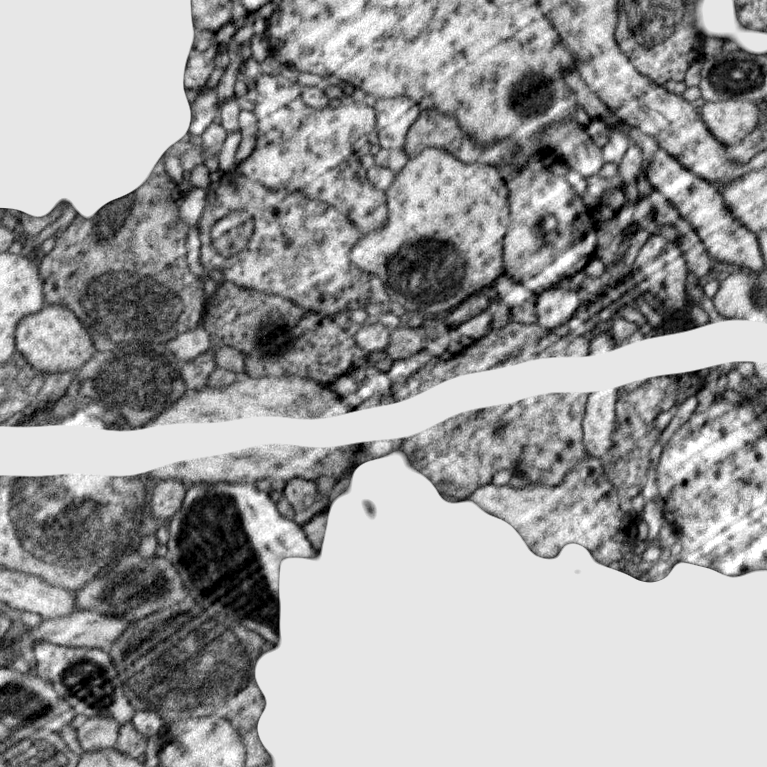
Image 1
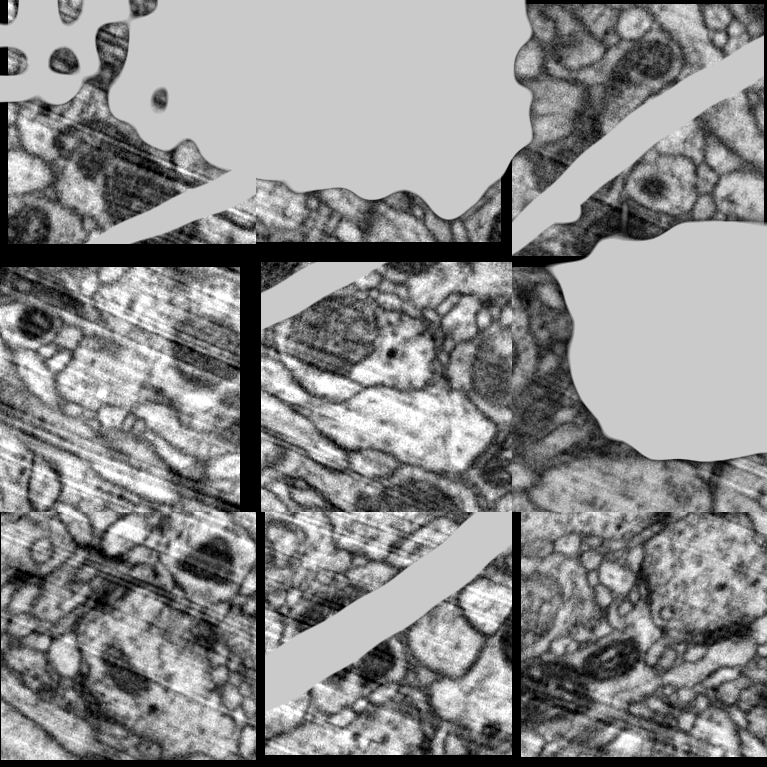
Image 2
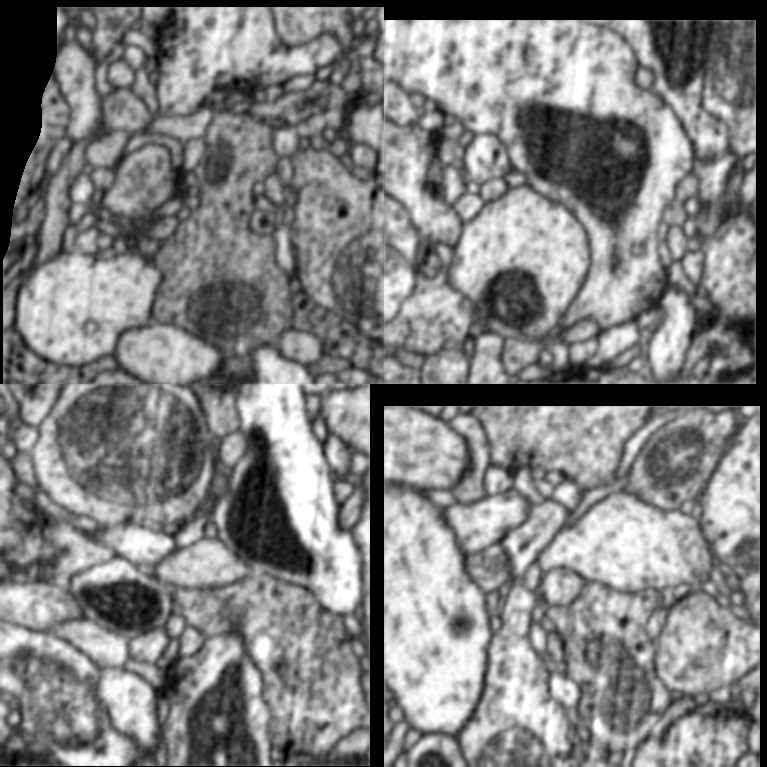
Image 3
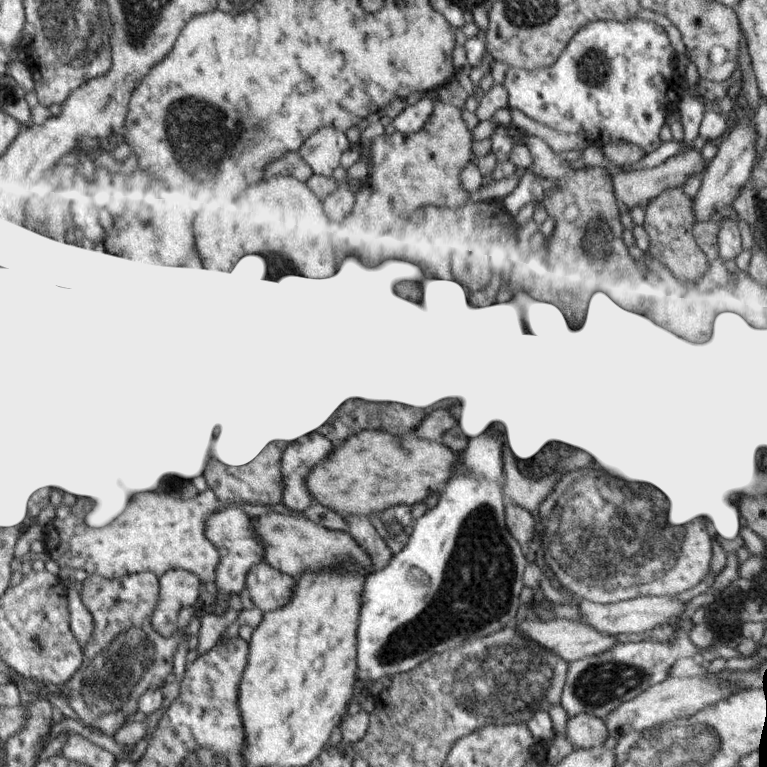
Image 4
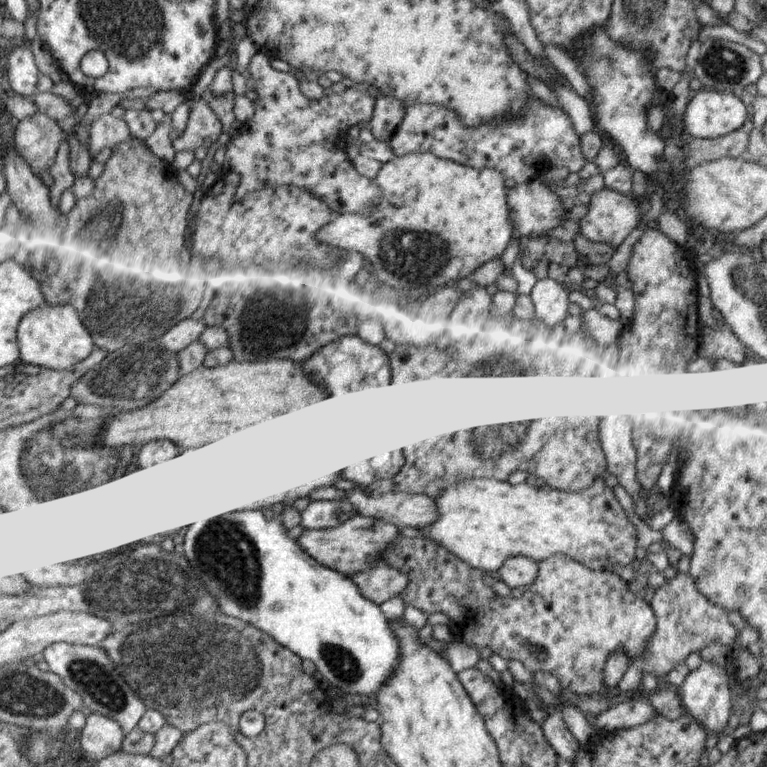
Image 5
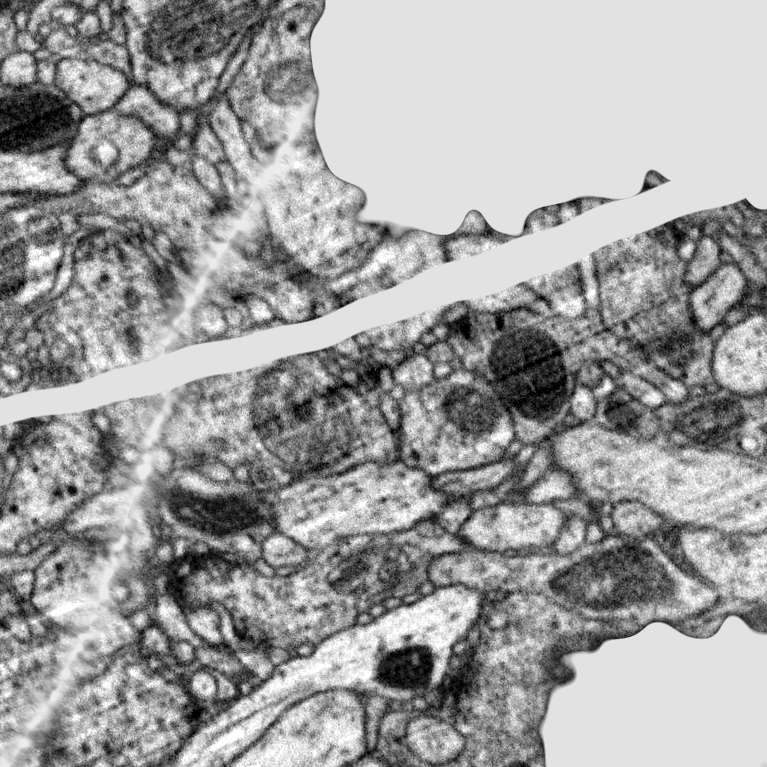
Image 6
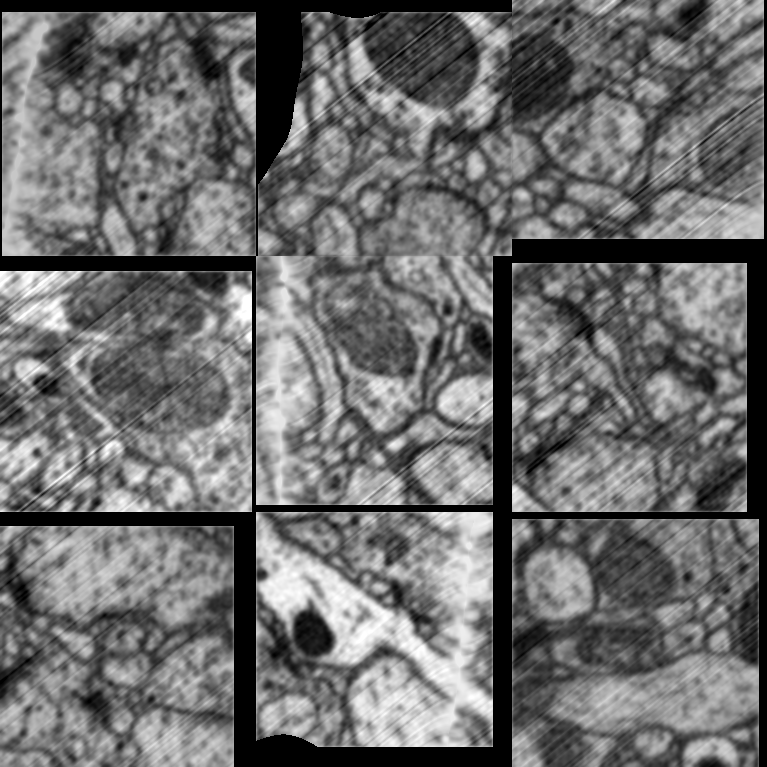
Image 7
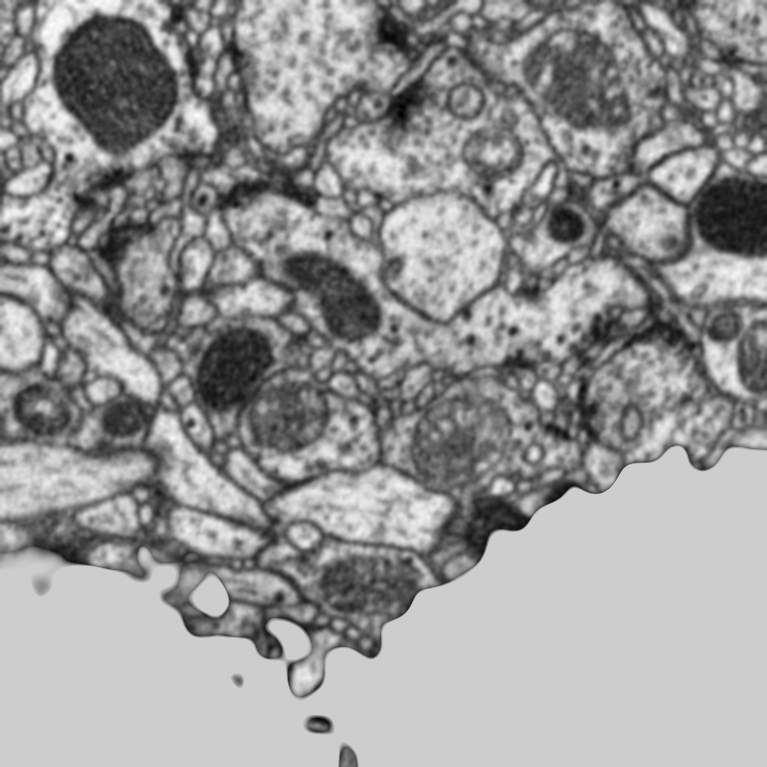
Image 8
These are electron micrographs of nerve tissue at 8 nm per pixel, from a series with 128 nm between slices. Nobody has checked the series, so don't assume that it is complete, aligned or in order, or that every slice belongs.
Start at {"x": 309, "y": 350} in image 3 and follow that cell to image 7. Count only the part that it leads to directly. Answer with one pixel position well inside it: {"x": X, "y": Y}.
{"x": 670, "y": 616}

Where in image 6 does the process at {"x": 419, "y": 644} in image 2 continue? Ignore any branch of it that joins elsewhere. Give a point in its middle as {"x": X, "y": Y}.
{"x": 134, "y": 139}

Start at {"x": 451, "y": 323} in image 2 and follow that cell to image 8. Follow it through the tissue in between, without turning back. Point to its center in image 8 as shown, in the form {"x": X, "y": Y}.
{"x": 415, "y": 378}

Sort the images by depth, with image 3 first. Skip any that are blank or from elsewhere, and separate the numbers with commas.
3, 4, 1, 5, 7, 6, 8, 2

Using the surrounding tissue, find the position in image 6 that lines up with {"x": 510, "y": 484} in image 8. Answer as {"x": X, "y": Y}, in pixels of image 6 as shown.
{"x": 250, "y": 462}

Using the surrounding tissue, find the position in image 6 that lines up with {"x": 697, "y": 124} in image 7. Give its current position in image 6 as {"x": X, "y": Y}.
{"x": 352, "y": 402}

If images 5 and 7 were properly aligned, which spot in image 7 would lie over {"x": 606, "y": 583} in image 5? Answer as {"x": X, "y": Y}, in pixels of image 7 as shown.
{"x": 570, "y": 314}

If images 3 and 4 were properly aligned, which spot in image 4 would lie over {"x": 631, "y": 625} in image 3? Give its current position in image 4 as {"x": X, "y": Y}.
{"x": 109, "y": 619}

